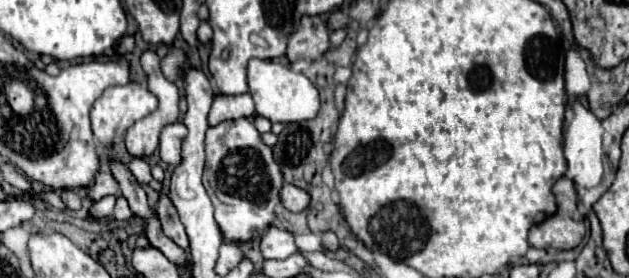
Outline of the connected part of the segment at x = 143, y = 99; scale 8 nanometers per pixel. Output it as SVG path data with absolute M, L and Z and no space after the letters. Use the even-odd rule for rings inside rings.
M127 82L125 86L111 86L111 88L107 88L103 92L103 96L91 108L91 126L93 126L95 138L103 146L111 146L115 136L123 136L129 126L133 126L137 120L141 120L143 116L147 116L153 110L157 110L157 104L159 102L157 102L155 94L151 94L147 90L147 86L141 86L137 82Z

